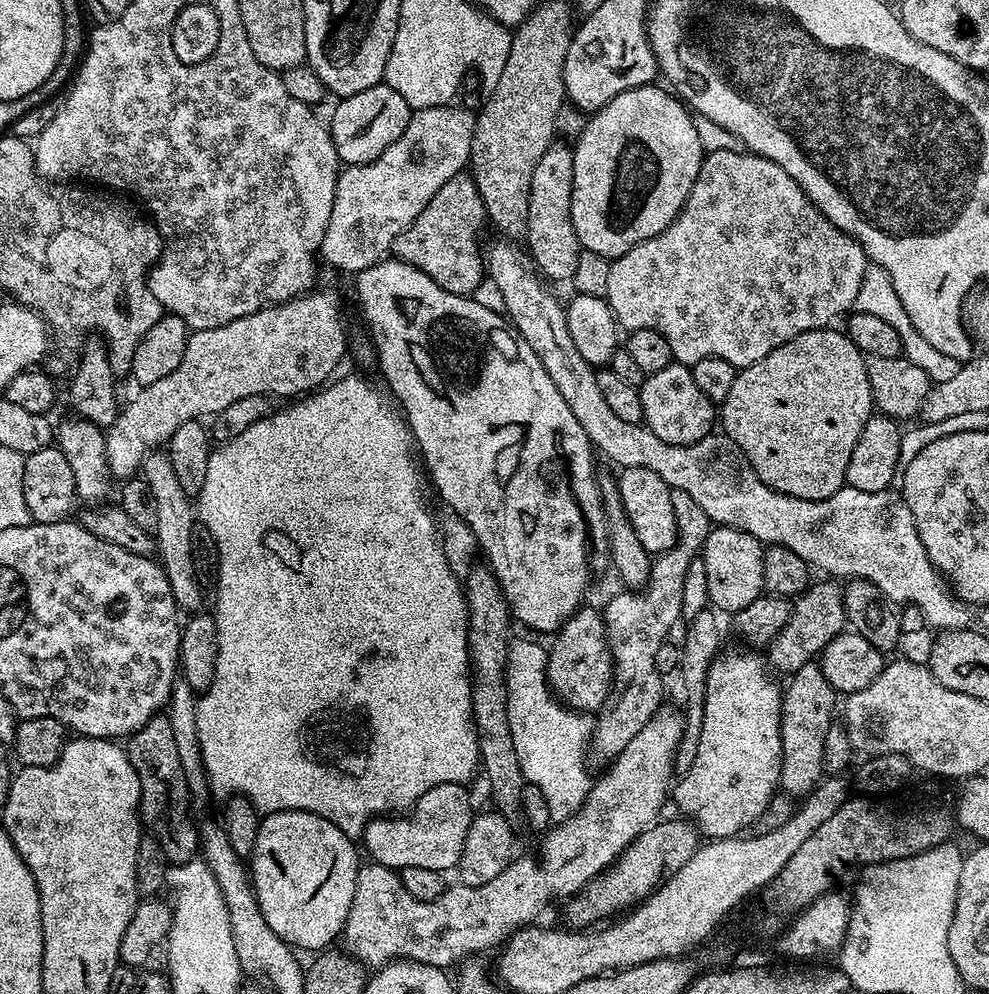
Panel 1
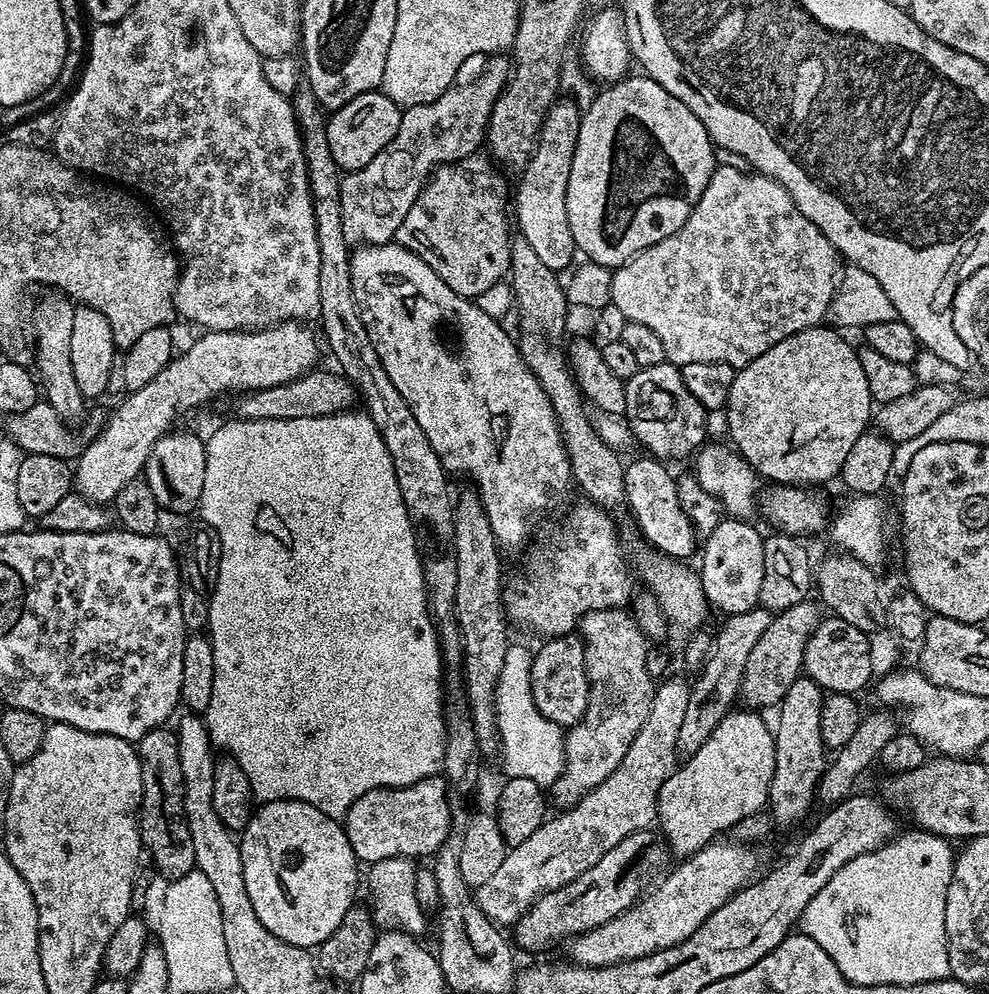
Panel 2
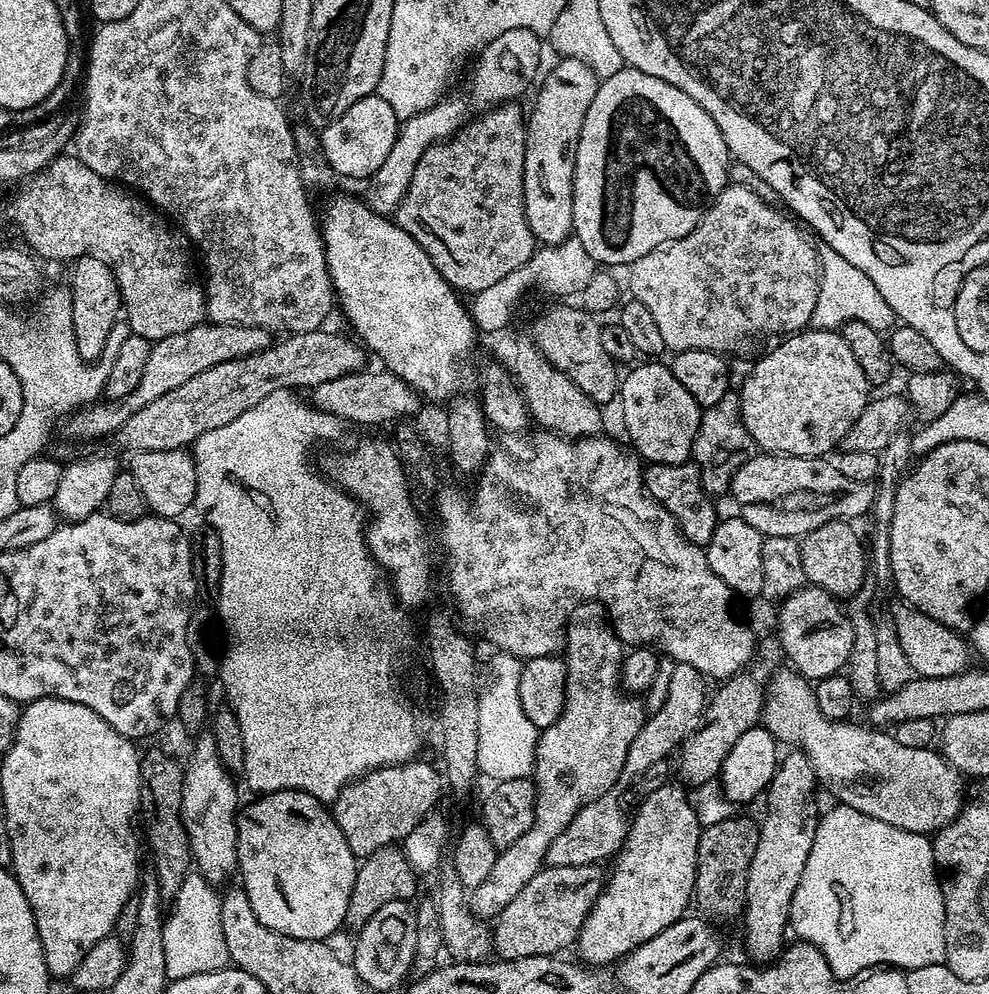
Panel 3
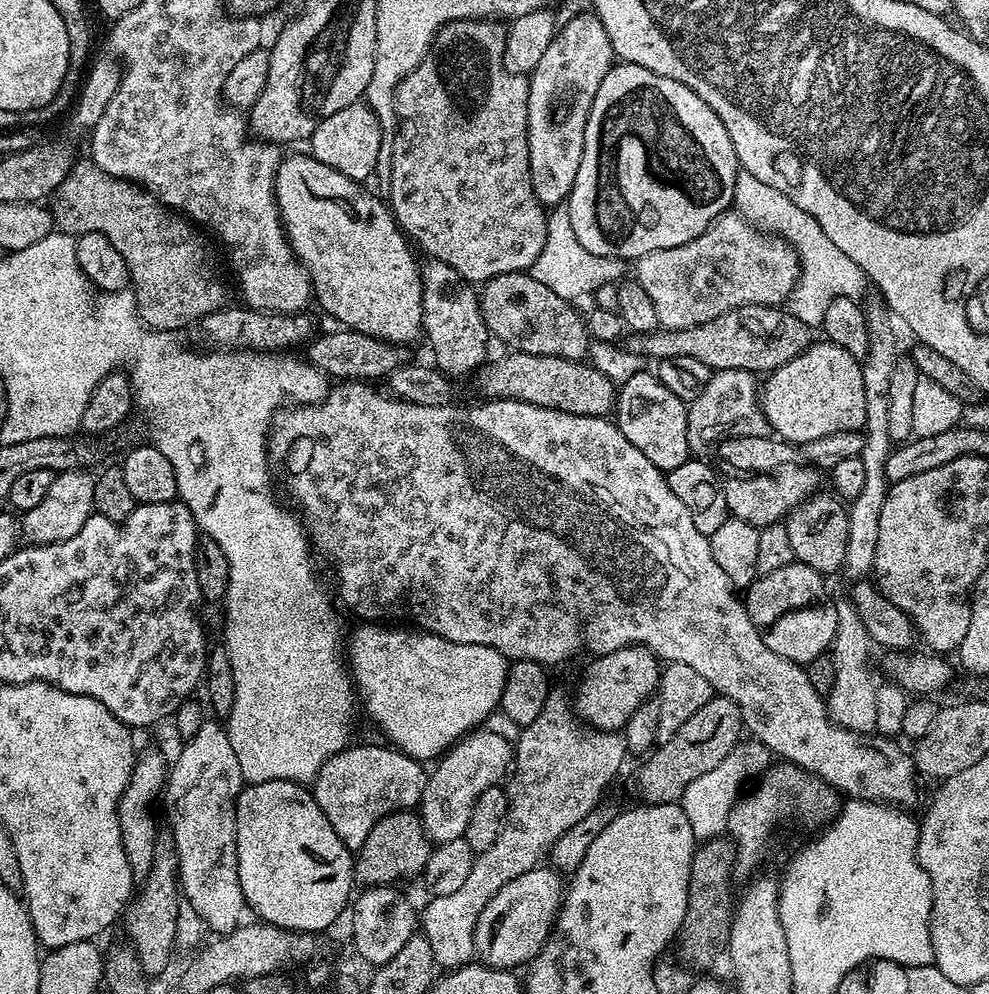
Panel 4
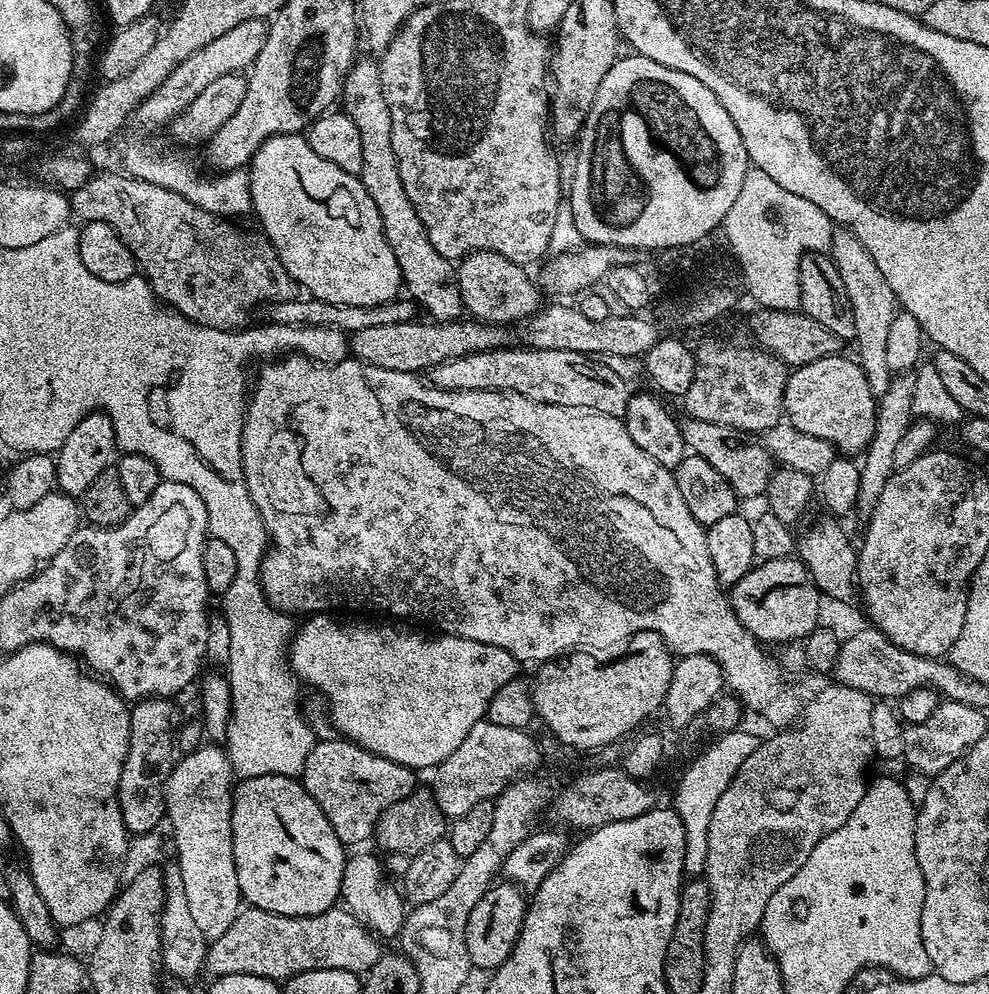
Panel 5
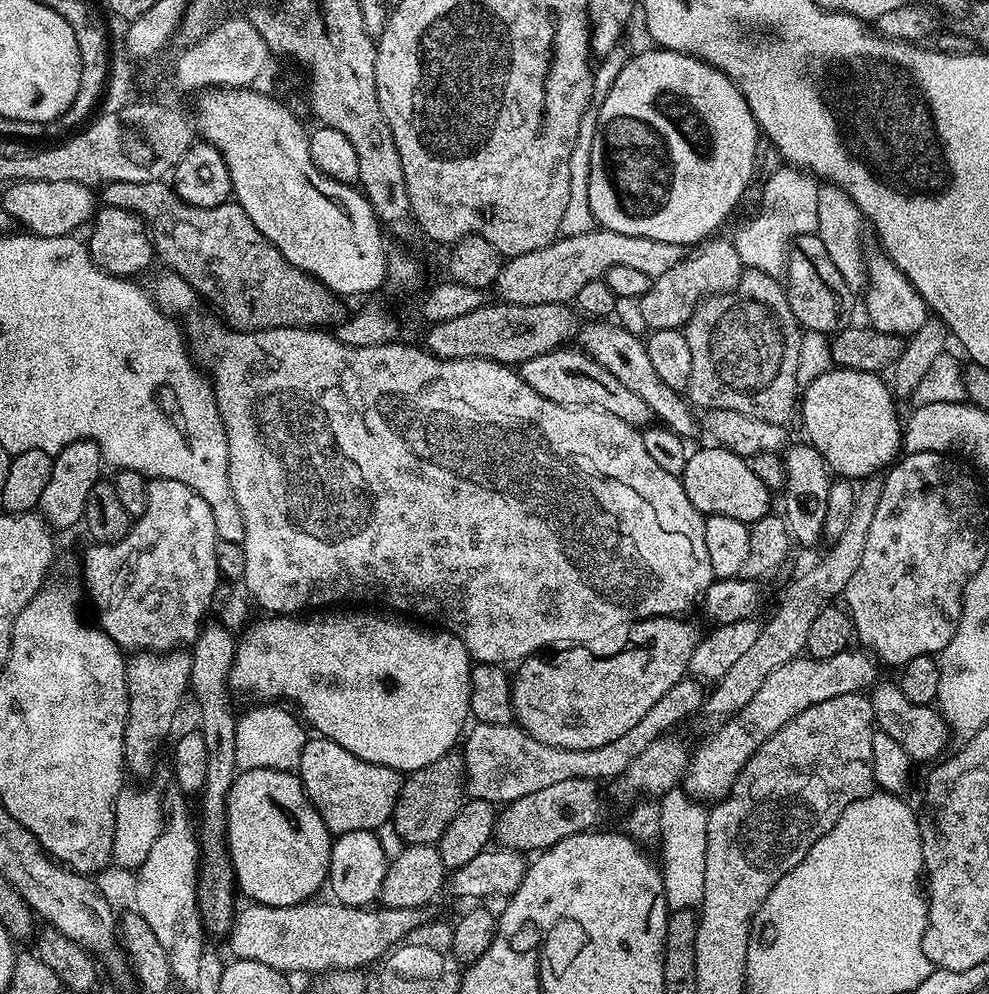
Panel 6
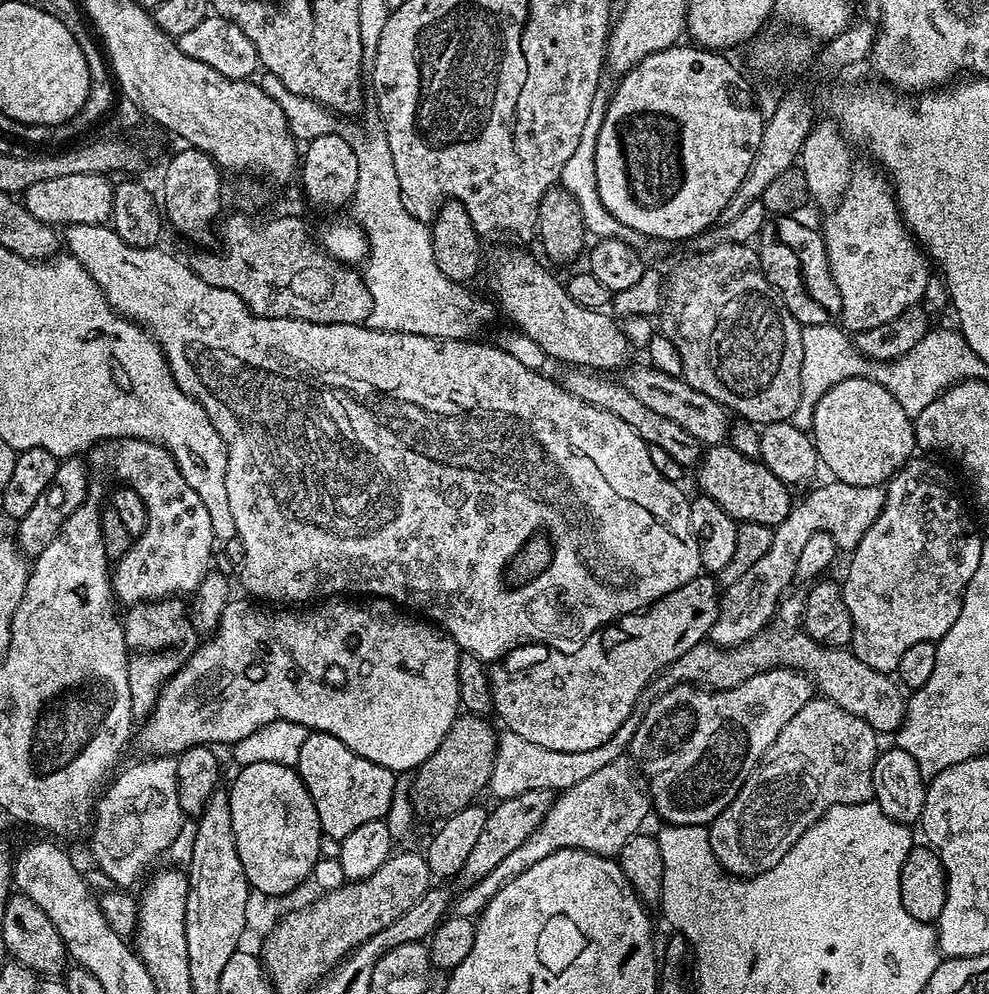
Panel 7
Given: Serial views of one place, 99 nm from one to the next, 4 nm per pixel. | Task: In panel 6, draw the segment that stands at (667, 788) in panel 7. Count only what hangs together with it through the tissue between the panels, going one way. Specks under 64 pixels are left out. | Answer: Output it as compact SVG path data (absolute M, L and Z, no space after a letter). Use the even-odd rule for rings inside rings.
M849 648L833 658L814 659L799 656L785 665L778 666L765 681L750 702L725 719L717 732L712 732L700 744L700 749L691 753L687 772L682 779L683 791L694 800L715 802L723 800L734 786L738 774L746 766L748 759L772 737L782 726L786 726L802 710L818 706L829 698L842 694L864 692L871 689L879 679L875 659L863 649Z

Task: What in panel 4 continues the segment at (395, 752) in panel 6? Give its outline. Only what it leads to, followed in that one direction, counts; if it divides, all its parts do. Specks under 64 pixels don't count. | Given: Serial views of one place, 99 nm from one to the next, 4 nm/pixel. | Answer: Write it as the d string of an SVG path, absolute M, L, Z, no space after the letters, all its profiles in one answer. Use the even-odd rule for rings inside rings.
M376 622L361 623L361 628L349 640L347 637L346 667L359 699L361 696L368 703L369 714L399 751L421 762L431 761L447 752L457 740L479 729L483 725L480 723L492 711L497 711L508 677L509 657L490 646L455 644L423 630L403 632L400 628L379 628L378 625Z

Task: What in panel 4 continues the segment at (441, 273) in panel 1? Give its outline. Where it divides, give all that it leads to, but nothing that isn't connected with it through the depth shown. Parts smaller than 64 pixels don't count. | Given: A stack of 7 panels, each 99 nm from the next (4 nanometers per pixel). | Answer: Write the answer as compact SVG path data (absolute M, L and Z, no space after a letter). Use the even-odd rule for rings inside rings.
M492 18L482 20L452 20L440 27L436 39L423 62L396 87L396 118L398 131L392 144L392 181L388 184L388 196L396 223L413 241L417 240L433 260L454 266L458 274L469 282L483 282L498 274L523 272L532 267L542 254L547 238L549 213L536 197L530 172L530 146L528 145L528 76L511 72L504 67L506 28Z

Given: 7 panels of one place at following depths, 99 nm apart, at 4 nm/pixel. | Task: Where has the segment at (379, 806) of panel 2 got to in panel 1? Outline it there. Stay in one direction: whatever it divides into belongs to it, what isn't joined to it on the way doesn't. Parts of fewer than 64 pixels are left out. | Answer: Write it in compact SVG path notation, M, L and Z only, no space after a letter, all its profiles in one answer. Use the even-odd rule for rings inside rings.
M464 784L434 786L416 800L410 814L380 814L369 819L362 833L364 848L372 855L369 857L393 870L421 867L444 874L448 872L447 868L455 869L474 815L474 808L468 805L464 790Z

